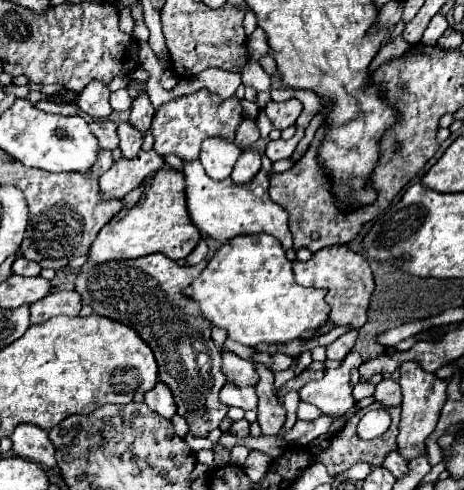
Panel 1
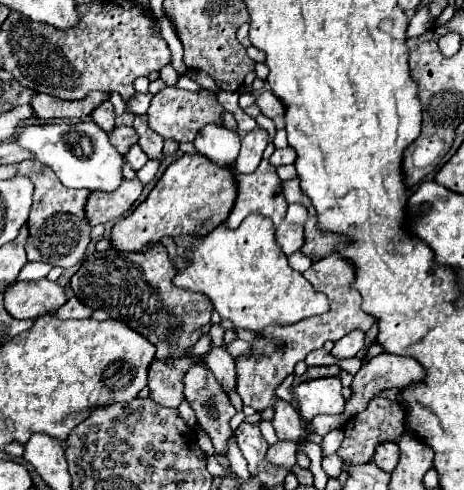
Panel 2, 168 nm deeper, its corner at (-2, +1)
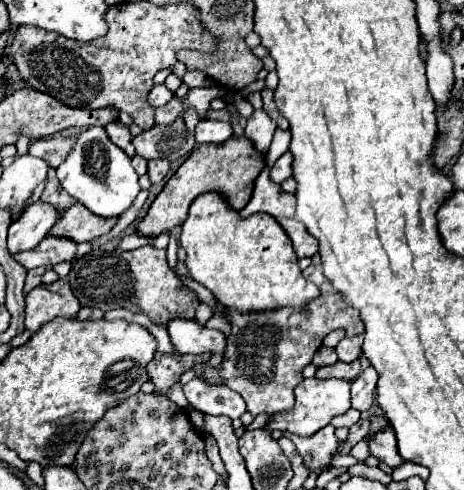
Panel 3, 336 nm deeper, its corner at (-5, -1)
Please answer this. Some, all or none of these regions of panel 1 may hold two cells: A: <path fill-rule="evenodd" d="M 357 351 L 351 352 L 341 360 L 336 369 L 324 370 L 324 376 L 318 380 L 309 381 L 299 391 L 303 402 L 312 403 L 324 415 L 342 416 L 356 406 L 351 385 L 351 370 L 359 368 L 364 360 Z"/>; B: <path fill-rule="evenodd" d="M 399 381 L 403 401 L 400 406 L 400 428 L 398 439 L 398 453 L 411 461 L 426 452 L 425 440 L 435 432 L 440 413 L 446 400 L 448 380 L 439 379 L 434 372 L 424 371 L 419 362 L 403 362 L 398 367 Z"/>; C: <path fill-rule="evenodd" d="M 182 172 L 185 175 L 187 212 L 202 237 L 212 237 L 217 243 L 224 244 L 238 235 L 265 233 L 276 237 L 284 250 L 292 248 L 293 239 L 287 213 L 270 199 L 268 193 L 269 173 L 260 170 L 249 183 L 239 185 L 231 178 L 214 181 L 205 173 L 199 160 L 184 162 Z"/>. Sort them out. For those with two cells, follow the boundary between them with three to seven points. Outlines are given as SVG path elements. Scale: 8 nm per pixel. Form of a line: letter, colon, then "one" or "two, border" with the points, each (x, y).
A: one
B: one
C: one

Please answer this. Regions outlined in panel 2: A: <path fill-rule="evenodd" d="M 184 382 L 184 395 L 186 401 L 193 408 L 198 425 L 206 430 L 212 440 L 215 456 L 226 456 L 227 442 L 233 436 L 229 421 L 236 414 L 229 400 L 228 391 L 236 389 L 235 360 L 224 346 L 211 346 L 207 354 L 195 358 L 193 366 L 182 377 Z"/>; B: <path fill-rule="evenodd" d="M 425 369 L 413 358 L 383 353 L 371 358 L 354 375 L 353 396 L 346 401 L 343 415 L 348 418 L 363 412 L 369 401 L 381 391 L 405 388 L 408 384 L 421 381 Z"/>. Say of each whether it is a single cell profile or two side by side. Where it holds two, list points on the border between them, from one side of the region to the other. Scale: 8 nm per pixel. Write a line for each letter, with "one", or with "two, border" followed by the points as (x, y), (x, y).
A: two, border (199, 358), (199, 361), (210, 371), (226, 392)
B: one

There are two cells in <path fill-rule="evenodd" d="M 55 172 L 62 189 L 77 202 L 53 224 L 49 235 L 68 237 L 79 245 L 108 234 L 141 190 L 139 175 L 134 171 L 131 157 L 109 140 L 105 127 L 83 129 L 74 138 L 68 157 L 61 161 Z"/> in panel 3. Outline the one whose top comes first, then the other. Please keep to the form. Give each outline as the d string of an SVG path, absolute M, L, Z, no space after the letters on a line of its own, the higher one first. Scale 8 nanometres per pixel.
M105 127L83 129L75 138L68 157L55 168L62 189L100 217L120 217L134 202L141 187L131 157L109 140Z
M76 202L66 214L53 224L49 235L68 237L77 244L93 241L108 234L117 224L119 217L100 217Z

